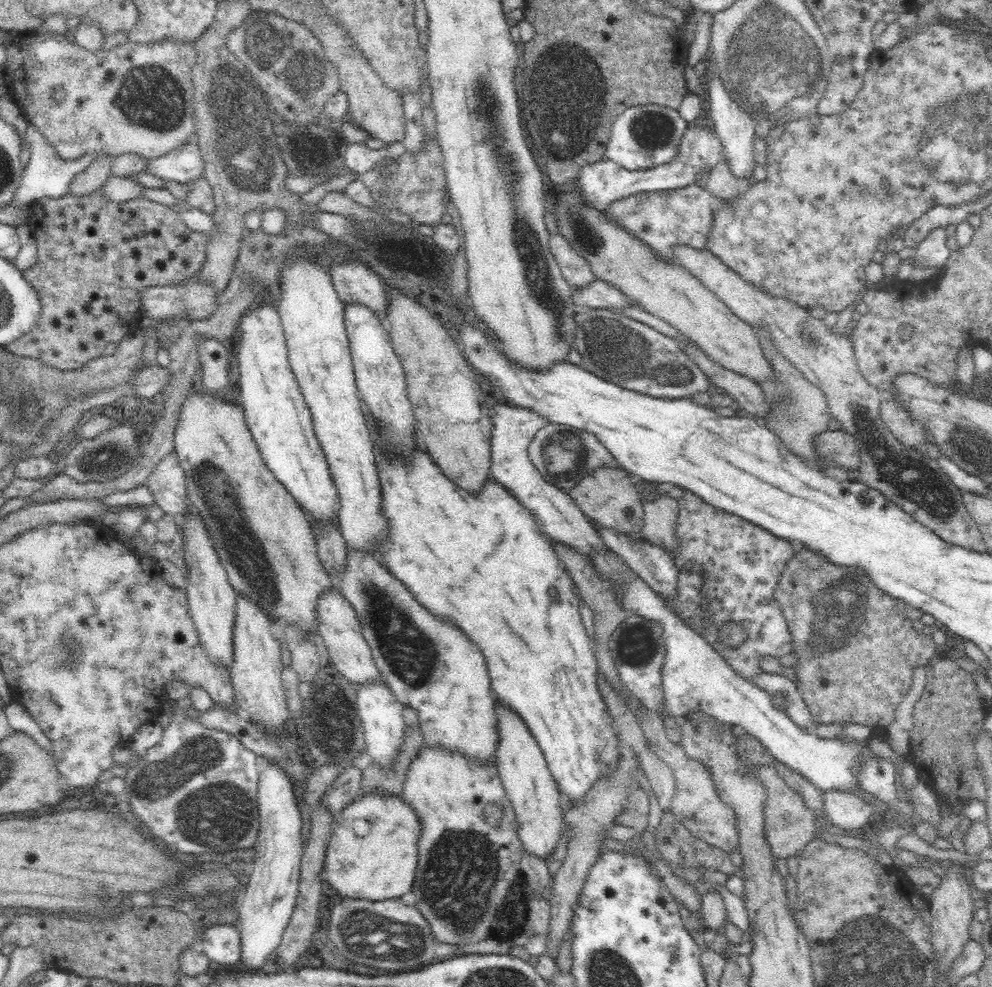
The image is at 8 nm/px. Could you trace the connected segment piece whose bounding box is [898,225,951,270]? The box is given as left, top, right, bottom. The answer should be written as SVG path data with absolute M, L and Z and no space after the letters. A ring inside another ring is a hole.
M935 226L914 246L905 246L898 255L904 260L911 260L922 268L938 268L941 270L950 256L951 250L946 246L946 230L944 226Z

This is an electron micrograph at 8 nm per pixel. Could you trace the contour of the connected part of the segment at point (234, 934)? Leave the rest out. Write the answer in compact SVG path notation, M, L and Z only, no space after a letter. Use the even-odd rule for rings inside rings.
M234 922L207 928L198 946L211 962L230 965L242 958L240 933Z

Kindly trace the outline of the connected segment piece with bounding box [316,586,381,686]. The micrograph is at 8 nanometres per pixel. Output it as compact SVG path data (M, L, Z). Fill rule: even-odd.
M330 586L326 592L320 594L318 600L317 633L322 636L326 650L329 654L329 662L334 665L333 670L350 679L352 684L370 684L380 680L380 669L372 657L372 649L364 637L362 624L356 615L354 607L344 598L341 591Z

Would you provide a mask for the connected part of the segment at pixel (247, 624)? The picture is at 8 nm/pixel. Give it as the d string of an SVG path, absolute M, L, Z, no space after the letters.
M237 594L236 598L234 658L230 664L236 707L249 712L251 720L261 725L265 732L270 732L270 735L286 735L284 724L290 718L290 711L280 679L284 665L279 640L271 632L271 627L277 621L270 620L253 600L241 594Z

